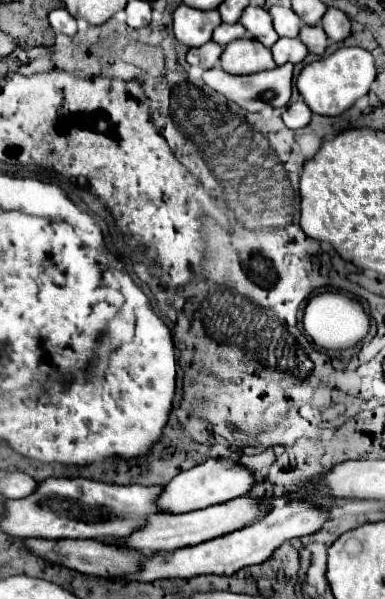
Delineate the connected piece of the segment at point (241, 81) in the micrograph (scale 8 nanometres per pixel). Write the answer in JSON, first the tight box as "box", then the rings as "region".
{"box":[203,63,293,111],"region":[[[285,63],[285,65],[275,67],[271,71],[259,71],[259,73],[251,73],[251,75],[231,75],[231,73],[225,73],[221,67],[213,67],[203,73],[203,81],[211,89],[221,93],[229,101],[237,103],[245,111],[261,111],[267,105],[285,107],[291,97],[291,79],[293,79],[293,65],[291,63]]]}

